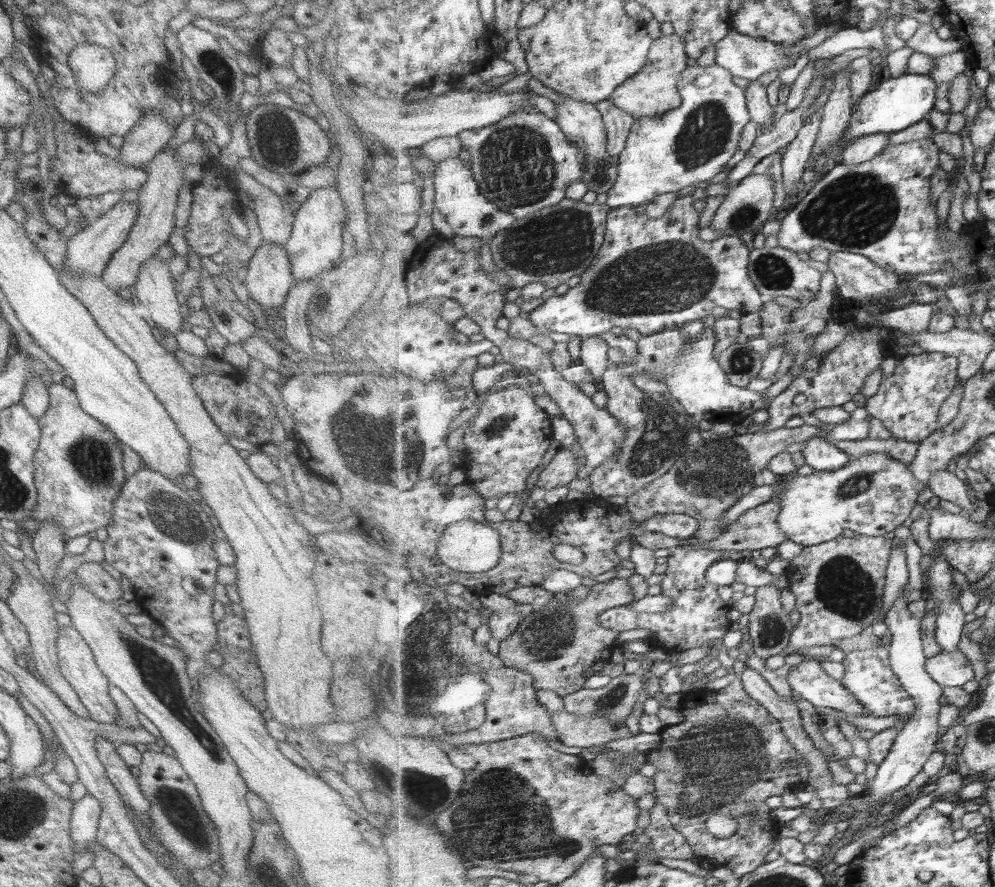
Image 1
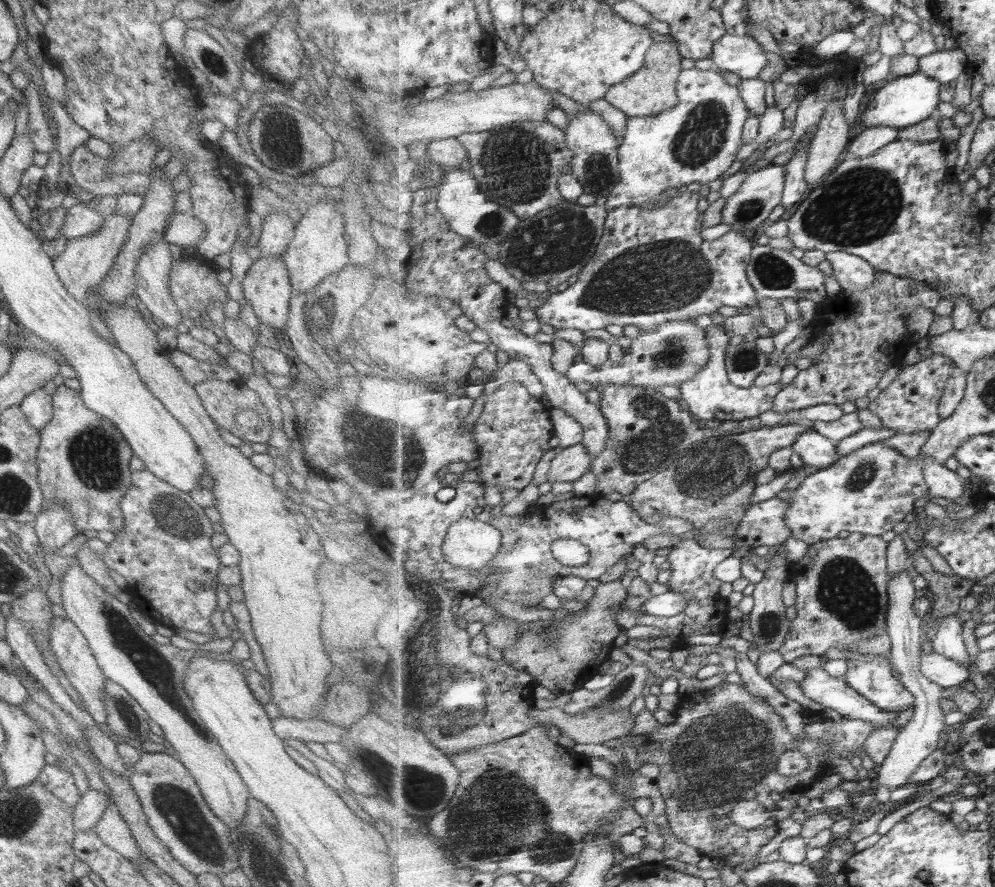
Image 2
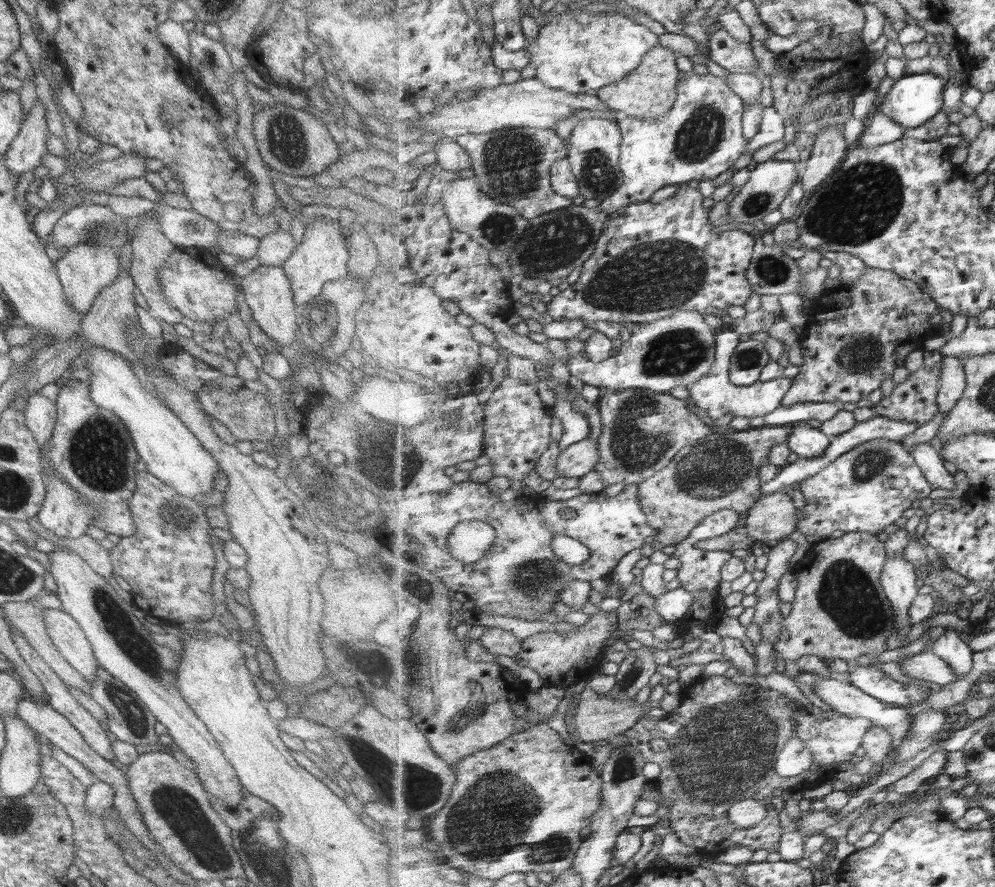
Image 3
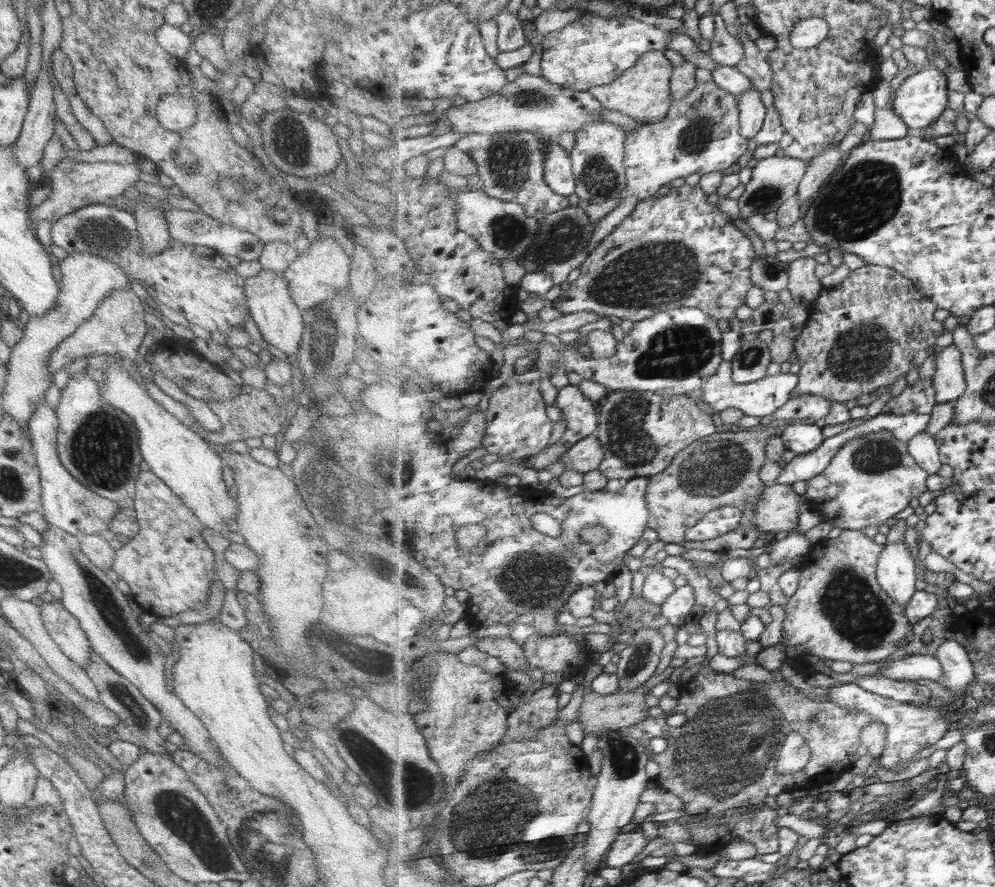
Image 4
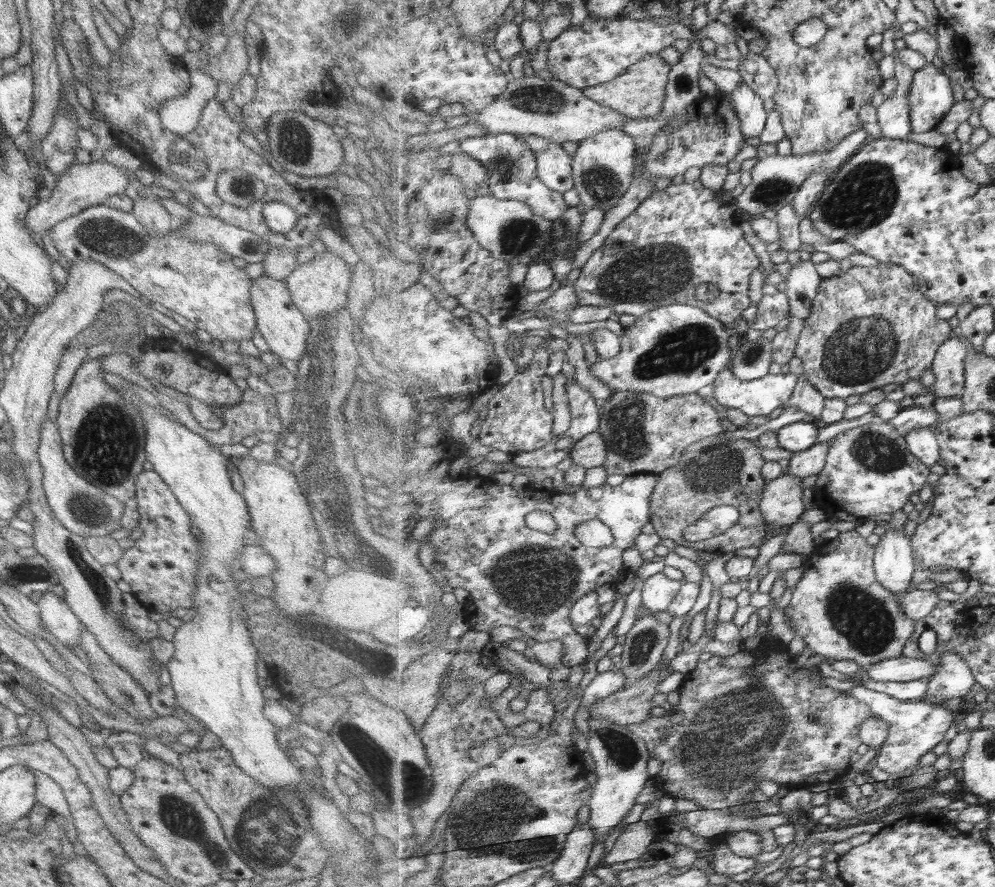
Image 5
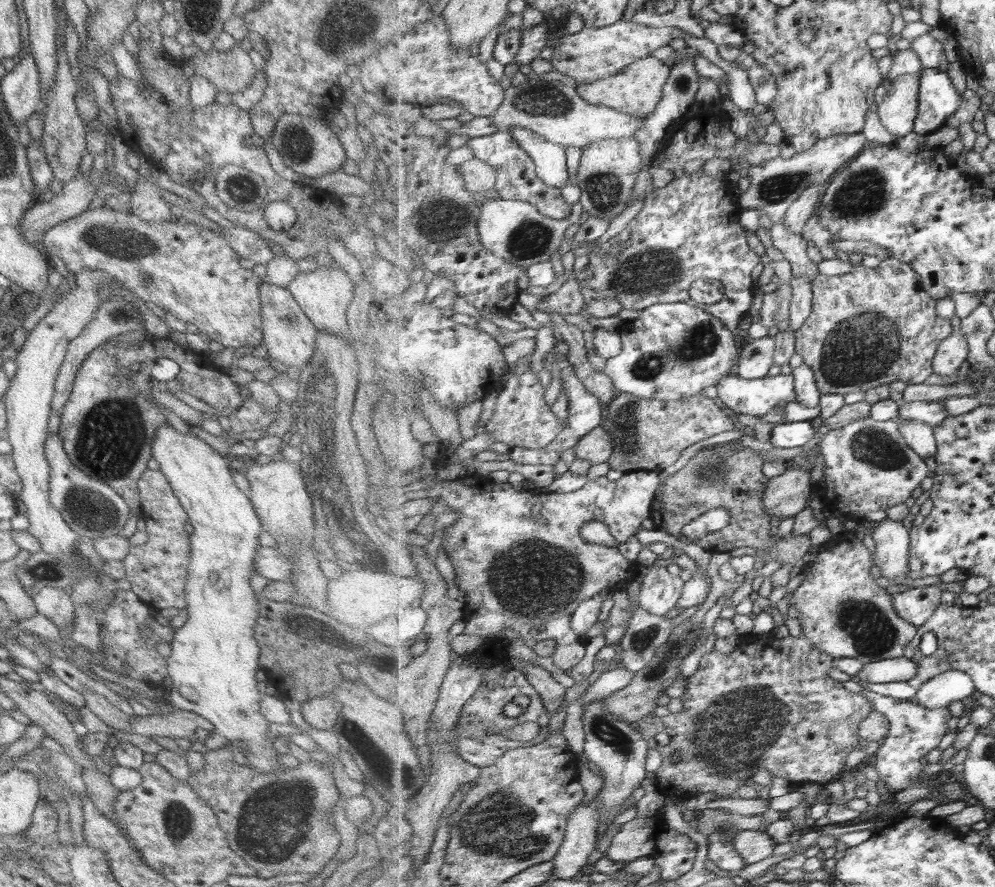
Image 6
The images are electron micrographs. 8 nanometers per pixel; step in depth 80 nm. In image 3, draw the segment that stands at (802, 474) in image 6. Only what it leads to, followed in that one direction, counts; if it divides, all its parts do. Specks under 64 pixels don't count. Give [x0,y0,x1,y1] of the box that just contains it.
[746,492,798,547]

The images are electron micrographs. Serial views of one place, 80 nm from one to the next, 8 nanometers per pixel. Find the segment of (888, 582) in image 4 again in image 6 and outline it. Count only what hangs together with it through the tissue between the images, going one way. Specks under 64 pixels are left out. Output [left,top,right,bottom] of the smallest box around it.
[870,516,911,584]

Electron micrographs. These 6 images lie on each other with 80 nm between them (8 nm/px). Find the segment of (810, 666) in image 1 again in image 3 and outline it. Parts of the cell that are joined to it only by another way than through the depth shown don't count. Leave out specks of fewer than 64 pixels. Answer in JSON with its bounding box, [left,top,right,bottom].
[813,676,915,756]

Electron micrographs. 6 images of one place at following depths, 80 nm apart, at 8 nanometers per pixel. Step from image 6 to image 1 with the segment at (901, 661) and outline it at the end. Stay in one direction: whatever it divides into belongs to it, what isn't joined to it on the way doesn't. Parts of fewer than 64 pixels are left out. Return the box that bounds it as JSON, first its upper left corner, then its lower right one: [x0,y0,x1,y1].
[926,650,975,687]

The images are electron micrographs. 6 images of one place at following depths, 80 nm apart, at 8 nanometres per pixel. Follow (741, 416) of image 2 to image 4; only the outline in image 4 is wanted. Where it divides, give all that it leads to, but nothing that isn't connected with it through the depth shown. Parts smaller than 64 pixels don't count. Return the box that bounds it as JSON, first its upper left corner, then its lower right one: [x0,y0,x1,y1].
[700,331,800,417]

